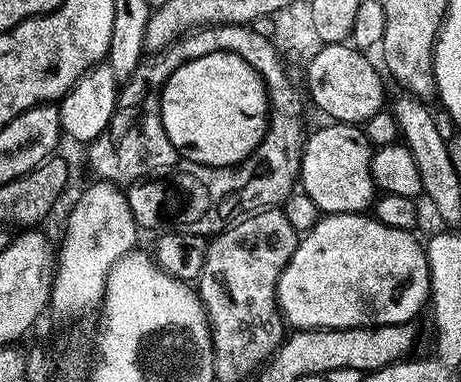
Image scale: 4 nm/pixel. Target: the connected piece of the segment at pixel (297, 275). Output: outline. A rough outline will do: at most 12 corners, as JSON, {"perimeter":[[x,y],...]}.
{"perimeter":[[326,214],[278,283],[291,329],[409,325],[425,247]]}

